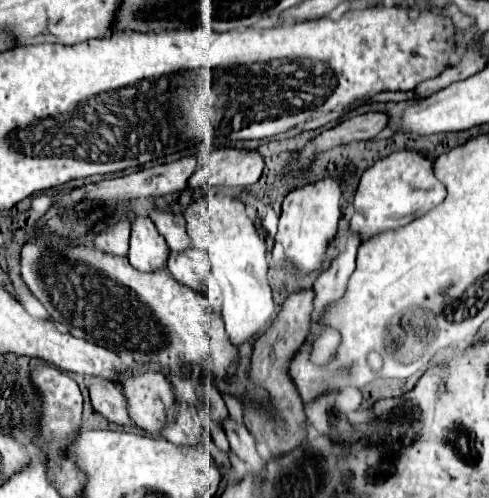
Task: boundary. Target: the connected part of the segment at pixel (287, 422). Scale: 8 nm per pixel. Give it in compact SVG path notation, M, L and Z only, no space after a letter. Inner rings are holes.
M304 290L298 294L292 294L282 310L278 312L276 320L272 322L272 326L256 340L254 344L254 354L252 354L252 364L250 364L250 374L254 378L254 382L258 382L262 388L266 388L270 392L270 402L280 418L282 424L272 424L272 422L264 422L262 416L264 412L258 412L254 408L248 408L244 414L244 422L248 426L248 430L256 436L256 442L266 442L270 448L270 456L272 458L280 458L286 452L296 450L302 442L306 442L306 430L304 430L304 410L302 410L302 400L298 394L296 384L292 382L292 376L288 374L288 364L292 360L292 356L300 350L306 332L308 332L308 322L310 322L310 312L312 312L312 298L314 292L312 290Z

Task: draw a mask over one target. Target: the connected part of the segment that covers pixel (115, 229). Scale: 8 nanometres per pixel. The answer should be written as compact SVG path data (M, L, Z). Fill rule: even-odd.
M122 220L116 226L110 226L106 232L96 236L96 248L100 248L102 252L108 252L112 256L126 258L128 240L130 240L130 222Z

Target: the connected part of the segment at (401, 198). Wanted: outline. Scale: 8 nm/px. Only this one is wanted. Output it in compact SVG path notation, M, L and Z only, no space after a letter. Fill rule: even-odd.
M394 152L382 160L378 160L372 168L368 168L358 184L354 202L352 202L352 218L350 232L360 236L360 242L370 240L372 236L400 228L410 220L424 216L428 210L438 206L446 196L446 188L434 178L432 162L416 152Z

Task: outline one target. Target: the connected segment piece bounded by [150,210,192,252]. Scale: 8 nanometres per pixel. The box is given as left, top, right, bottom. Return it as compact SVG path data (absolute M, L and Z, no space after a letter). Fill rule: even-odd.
M152 210L150 218L156 224L156 228L160 230L160 234L164 236L164 240L166 240L166 244L172 252L184 252L184 250L192 248L192 240L186 232L184 218L180 214L174 216L174 214L168 214L168 212Z

